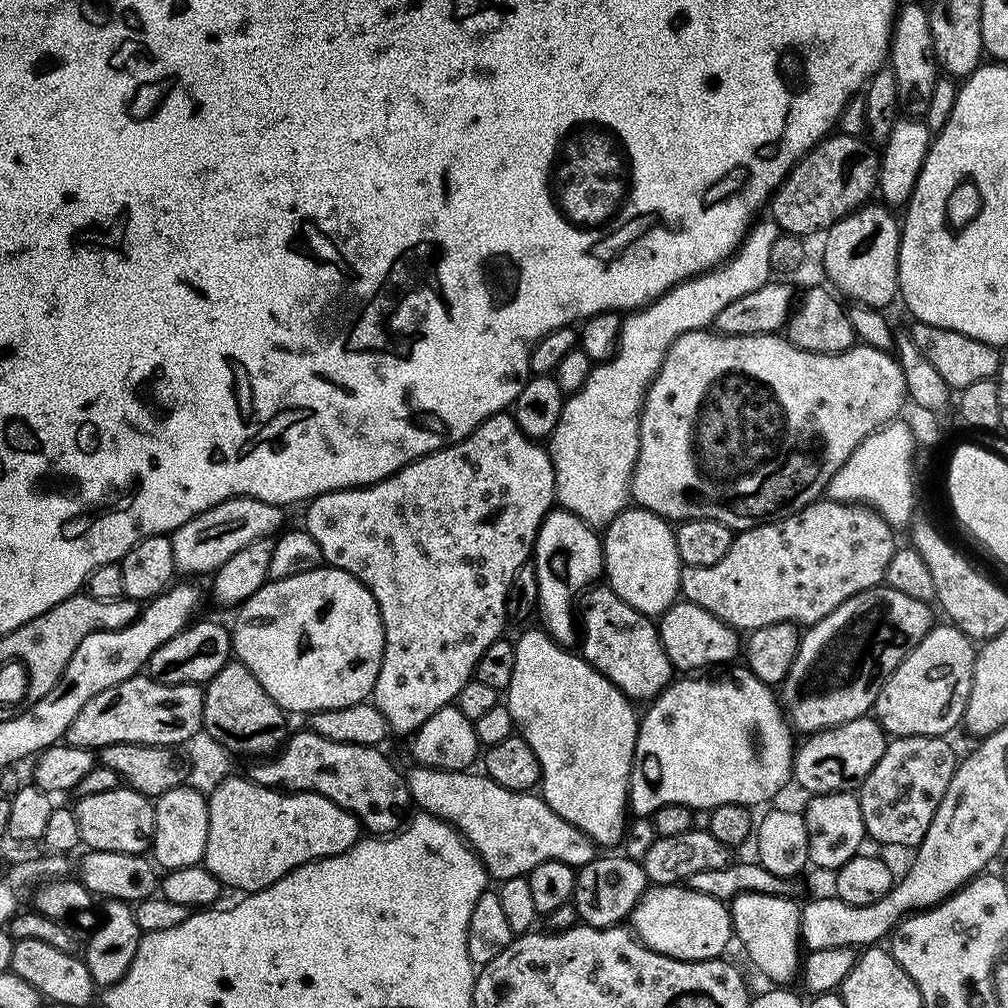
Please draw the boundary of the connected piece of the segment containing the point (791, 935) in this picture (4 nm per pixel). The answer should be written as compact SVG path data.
M747 892L746 894L738 894L733 900L730 901L730 911L732 914L732 930L735 939L738 941L738 944L740 940L741 946L744 947L745 954L748 955L749 962L752 963L753 966L756 967L757 970L760 971L766 979L772 980L768 982L771 982L773 985L791 985L793 983L791 980L794 979L795 976L797 979L798 973L801 971L802 945L800 943L800 909L801 905L799 903L795 904L795 902L792 901L792 898L789 898L788 896L771 896L770 894L754 894L753 892Z

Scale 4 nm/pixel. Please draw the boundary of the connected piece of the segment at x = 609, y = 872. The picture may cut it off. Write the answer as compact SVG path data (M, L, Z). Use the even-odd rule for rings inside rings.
M616 854L597 855L596 859L589 864L583 864L577 871L571 907L579 923L595 928L615 928L623 925L631 917L642 894L650 887L648 875L639 859L631 860L628 856L612 855Z

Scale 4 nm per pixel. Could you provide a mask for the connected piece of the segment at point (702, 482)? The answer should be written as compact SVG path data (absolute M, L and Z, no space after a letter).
M715 330L687 332L679 336L679 338L668 347L668 353L662 362L662 366L658 370L656 377L652 379L652 385L649 386L648 393L644 395L644 409L640 412L640 449L638 450L636 465L632 471L631 499L635 501L639 507L645 508L648 512L658 514L669 522L693 520L694 518L710 518L711 520L717 520L726 526L730 526L733 530L755 528L757 524L767 522L779 517L781 514L799 513L801 508L811 504L814 500L821 499L822 493L827 489L828 483L834 478L834 474L848 461L850 454L868 435L872 432L877 432L879 428L883 428L885 424L895 421L897 417L899 417L896 415L899 414L900 407L905 407L907 394L906 379L903 378L903 370L901 370L897 357L893 355L892 352L883 352L877 348L867 346L853 346L850 350L839 352L838 354L818 354L817 352L807 352L798 346L794 346L788 341L787 335L784 334L773 334L770 336L722 336Z

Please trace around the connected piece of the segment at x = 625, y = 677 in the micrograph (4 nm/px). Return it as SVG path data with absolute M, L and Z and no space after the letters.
M593 586L578 600L582 613L582 655L594 670L598 670L622 694L633 702L651 702L672 683L674 669L660 641L659 627L653 617L643 616L620 600L613 588Z

